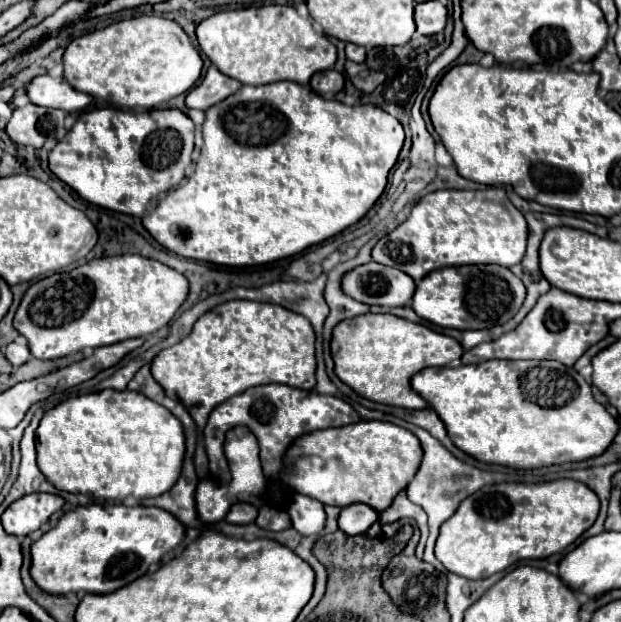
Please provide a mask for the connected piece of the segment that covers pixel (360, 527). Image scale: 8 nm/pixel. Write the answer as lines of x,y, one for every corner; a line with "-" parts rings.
357,503
357,505
349,505
345,509
341,509
341,515
339,515
339,529
345,533
345,535
359,535
359,533
365,533
375,521
379,519
379,515
363,505
363,503

